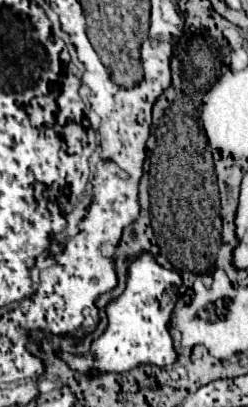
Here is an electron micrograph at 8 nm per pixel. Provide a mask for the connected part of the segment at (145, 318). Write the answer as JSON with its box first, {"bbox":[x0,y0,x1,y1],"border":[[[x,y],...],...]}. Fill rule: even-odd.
{"bbox":[61,253,181,375],"border":[[[141,253],[129,267],[125,293],[107,305],[109,325],[105,333],[99,339],[95,339],[91,355],[75,357],[69,353],[61,353],[61,357],[67,361],[71,369],[77,369],[83,375],[89,375],[91,367],[95,367],[99,373],[107,371],[121,373],[143,363],[151,363],[157,367],[171,365],[175,361],[175,351],[171,335],[167,331],[167,321],[177,303],[179,285],[181,285],[179,273],[163,269],[151,255]]]}

